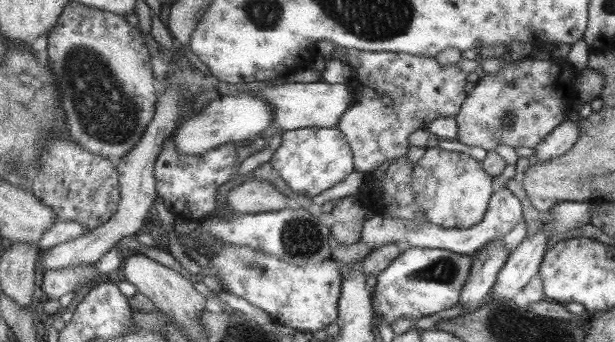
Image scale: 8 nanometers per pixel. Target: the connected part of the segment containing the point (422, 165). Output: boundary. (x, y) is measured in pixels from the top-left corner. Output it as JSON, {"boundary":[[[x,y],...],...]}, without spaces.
{"boundary":[[[439,147],[425,149],[420,159],[412,164],[412,175],[410,175],[410,190],[412,190],[413,200],[419,206],[427,222],[435,224],[439,228],[471,228],[484,218],[488,209],[488,202],[492,194],[492,178],[489,173],[482,168],[481,162],[466,153],[446,151]]]}

